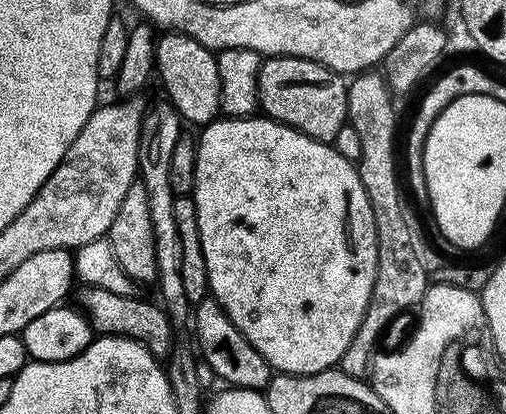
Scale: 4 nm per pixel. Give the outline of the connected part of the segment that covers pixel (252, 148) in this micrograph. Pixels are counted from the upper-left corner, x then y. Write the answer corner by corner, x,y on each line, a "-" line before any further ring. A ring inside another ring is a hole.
263,115
243,119
217,119
203,130
196,146
196,187
194,200
198,211
198,227
202,231
202,251
206,255
206,271
211,296
230,315
234,327
246,335
246,339
266,359
277,374
288,373
292,377
309,377
335,370
343,362
358,327
370,307
374,295
374,283
378,275
378,235
374,211
362,187
360,170
347,161
332,145
302,135
297,129
279,125

